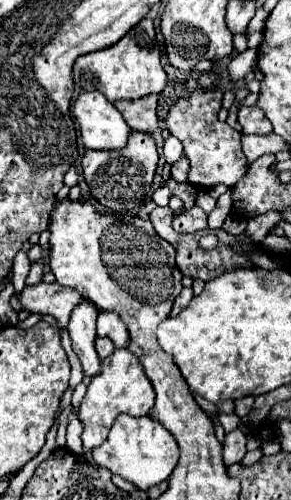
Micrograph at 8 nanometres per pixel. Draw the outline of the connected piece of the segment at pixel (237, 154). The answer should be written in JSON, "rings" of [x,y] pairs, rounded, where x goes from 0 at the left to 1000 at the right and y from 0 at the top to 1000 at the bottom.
{"rings":[[[670,178],[649,190],[622,194],[574,230],[581,262],[622,278],[636,310],[656,326],[649,338],[649,366],[677,374],[732,374],[766,366],[801,374],[842,346],[849,346],[849,318],[828,298],[828,266],[794,258],[780,246],[746,238],[759,218],[759,186],[753,182],[691,182]]]}

